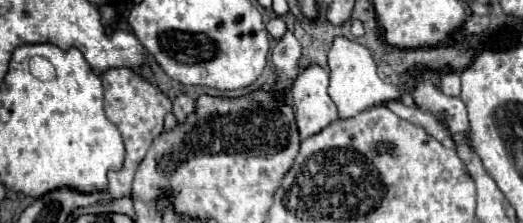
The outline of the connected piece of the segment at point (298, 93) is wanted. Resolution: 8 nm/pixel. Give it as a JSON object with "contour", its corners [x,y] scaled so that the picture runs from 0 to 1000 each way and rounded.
{"contour":[[[610,291],[583,300],[560,363],[556,435],[576,614],[595,614],[644,543],[644,480],[625,426],[629,327]]]}

